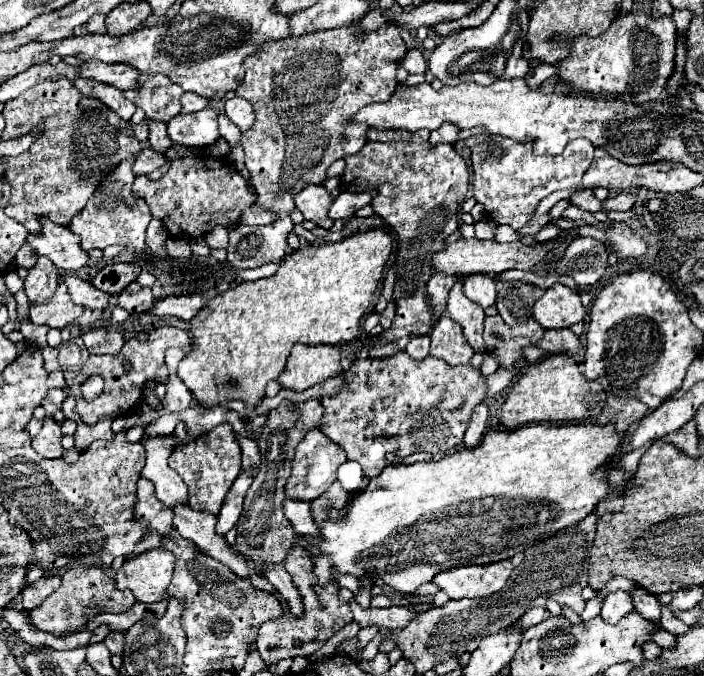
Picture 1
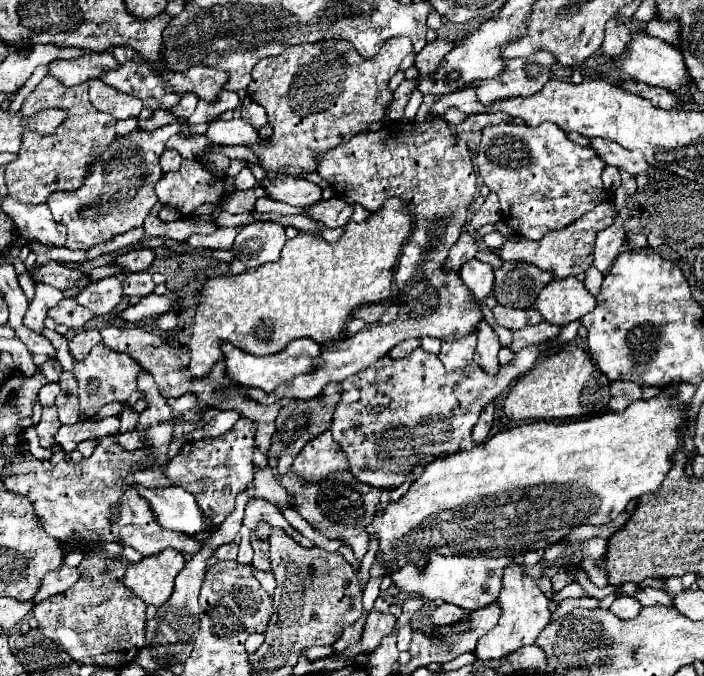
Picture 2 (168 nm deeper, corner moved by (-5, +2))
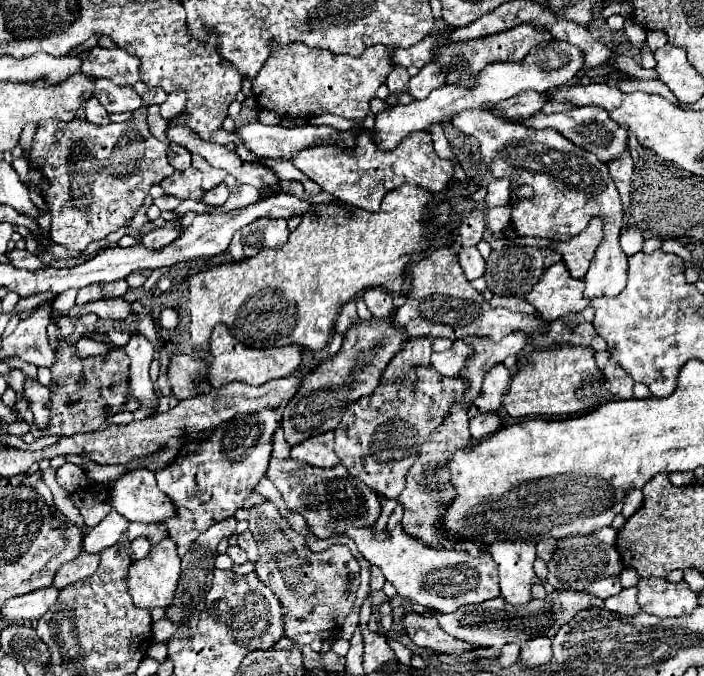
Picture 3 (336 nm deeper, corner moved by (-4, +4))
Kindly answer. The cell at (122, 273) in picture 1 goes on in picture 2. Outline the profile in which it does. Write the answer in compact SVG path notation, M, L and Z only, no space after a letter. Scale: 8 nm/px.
M140 248L140 250L132 250L132 252L126 252L126 254L118 256L116 264L120 264L124 274L128 274L128 272L146 270L152 264L152 260L154 260L154 252L148 250L148 248Z

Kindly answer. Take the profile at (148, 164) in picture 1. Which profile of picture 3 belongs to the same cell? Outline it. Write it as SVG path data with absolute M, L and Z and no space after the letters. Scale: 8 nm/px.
M179 144L169 146L169 162L175 170L187 170L191 166L191 152Z

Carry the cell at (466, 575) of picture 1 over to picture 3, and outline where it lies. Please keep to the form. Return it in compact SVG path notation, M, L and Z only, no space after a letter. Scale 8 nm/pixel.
M399 524L393 528L393 532L383 530L379 534L373 532L373 528L351 526L345 534L357 542L357 548L365 556L365 560L381 568L387 582L397 588L399 596L413 600L421 606L433 608L437 612L455 612L461 606L481 604L499 596L499 576L489 552L481 556L471 556L457 550L427 548L419 540L407 536Z

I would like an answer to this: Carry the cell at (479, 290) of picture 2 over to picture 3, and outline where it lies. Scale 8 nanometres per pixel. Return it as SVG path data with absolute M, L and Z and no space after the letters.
M461 248L457 254L457 262L463 268L467 280L477 280L485 274L485 260L477 248Z

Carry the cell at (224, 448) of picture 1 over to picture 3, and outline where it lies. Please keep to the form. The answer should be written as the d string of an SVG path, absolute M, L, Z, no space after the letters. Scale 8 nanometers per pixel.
M275 408L255 412L253 422L223 422L209 438L187 442L177 458L155 474L157 486L175 502L175 516L165 520L165 526L171 540L177 544L177 554L181 558L209 526L231 518L243 506L257 482L267 474L273 434L279 428L279 422L281 416Z

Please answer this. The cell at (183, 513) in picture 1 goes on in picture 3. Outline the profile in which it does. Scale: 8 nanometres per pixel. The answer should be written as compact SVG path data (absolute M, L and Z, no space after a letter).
M151 470L123 474L109 488L111 506L129 522L163 522L175 514L175 504L155 484Z

